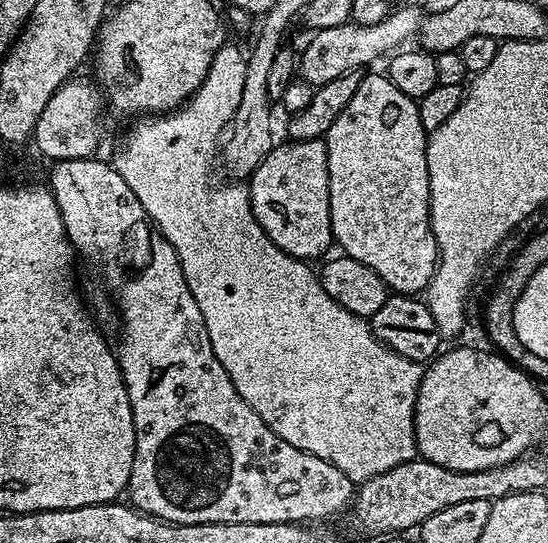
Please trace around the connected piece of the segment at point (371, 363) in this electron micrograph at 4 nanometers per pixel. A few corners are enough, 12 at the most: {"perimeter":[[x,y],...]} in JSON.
{"perimeter":[[246,58],[112,164],[280,439],[361,483],[415,460],[424,367],[213,185]]}

